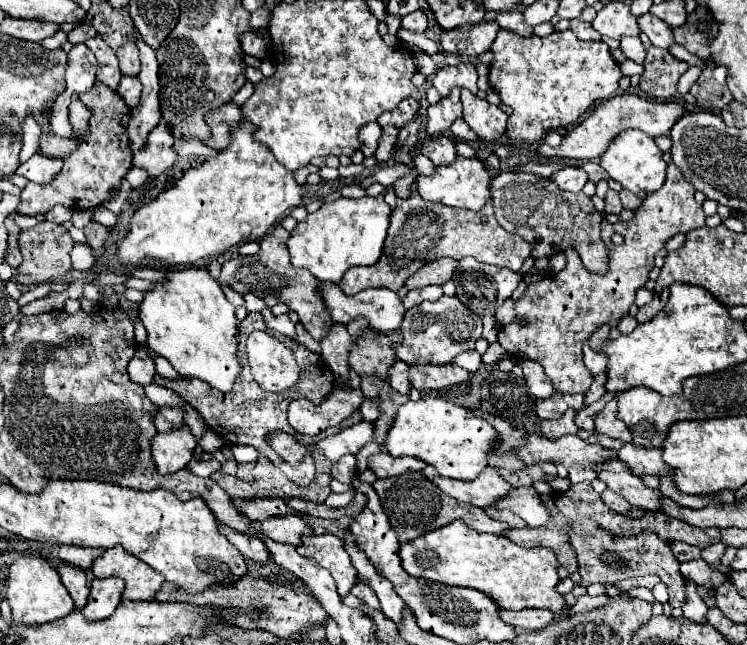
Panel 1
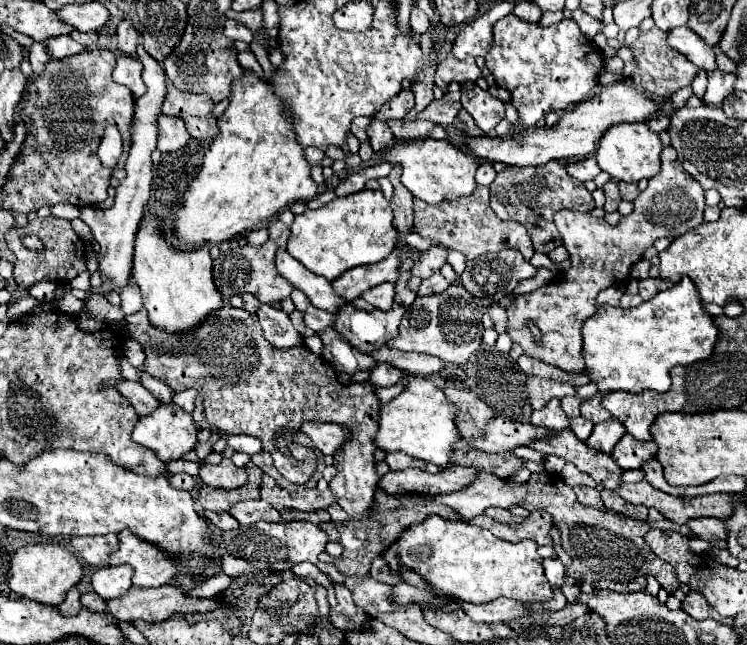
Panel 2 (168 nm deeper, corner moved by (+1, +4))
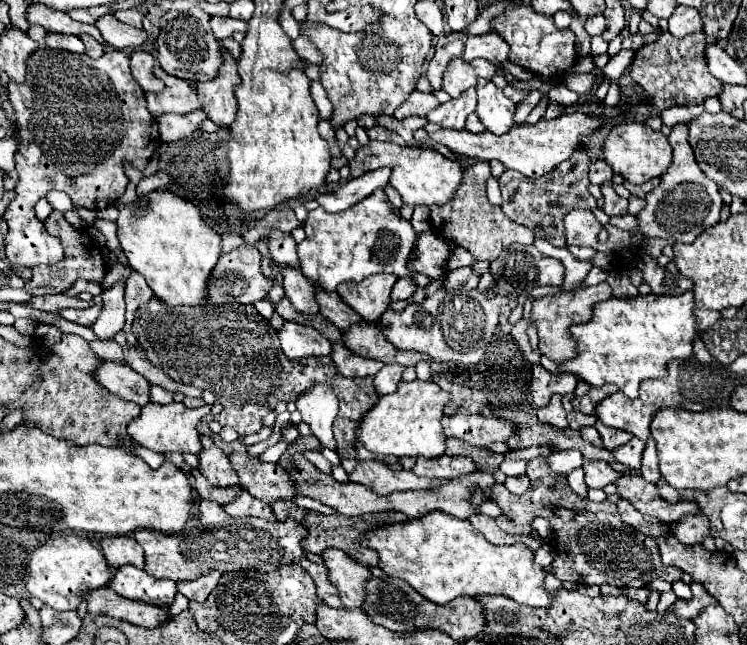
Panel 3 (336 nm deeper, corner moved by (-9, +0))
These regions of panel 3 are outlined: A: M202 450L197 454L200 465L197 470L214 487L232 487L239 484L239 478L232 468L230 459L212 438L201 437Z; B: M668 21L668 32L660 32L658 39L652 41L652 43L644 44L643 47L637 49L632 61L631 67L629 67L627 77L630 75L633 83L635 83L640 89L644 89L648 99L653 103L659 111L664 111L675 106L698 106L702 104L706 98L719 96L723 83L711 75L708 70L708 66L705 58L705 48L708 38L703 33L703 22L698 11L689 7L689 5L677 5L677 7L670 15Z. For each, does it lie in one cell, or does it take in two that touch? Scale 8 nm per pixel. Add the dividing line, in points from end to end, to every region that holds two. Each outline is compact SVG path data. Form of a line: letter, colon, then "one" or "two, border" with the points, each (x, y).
A: one
B: two, border (668, 32), (681, 37), (698, 31), (702, 32)

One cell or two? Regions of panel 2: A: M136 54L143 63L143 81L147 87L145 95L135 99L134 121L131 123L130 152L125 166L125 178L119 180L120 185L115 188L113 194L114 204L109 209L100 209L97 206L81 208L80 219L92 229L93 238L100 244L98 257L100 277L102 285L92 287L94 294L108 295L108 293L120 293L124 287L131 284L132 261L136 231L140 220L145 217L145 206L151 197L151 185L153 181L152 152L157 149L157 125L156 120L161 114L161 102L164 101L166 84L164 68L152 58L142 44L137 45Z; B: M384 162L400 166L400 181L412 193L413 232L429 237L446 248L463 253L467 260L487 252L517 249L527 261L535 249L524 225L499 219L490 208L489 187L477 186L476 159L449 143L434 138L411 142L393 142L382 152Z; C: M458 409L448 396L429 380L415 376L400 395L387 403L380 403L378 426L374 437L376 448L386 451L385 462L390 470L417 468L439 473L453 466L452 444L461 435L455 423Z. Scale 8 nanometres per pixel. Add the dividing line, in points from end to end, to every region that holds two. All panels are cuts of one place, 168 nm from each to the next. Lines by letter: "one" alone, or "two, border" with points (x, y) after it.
A: one
B: two, border (477, 186), (465, 196), (442, 200), (435, 204), (414, 199)
C: two, border (387, 454), (394, 450), (401, 450), (413, 457), (426, 460), (432, 465), (443, 467)

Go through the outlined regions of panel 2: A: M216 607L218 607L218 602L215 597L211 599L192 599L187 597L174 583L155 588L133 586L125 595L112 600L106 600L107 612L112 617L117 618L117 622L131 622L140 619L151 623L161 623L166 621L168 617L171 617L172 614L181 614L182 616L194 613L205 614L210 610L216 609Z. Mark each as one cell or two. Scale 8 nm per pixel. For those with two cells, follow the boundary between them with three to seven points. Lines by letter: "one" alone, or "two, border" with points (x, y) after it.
A: one

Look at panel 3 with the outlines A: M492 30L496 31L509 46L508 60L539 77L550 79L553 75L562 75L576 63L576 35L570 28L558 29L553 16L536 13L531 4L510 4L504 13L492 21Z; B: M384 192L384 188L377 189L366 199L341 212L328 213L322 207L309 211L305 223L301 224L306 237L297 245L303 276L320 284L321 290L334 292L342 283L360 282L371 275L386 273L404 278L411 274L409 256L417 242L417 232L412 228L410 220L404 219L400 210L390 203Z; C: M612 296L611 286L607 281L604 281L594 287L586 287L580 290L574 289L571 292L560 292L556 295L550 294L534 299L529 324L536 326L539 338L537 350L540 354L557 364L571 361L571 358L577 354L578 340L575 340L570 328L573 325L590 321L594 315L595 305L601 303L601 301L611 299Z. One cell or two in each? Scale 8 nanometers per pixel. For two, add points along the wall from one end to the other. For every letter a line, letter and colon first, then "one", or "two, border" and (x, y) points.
A: one
B: one
C: one

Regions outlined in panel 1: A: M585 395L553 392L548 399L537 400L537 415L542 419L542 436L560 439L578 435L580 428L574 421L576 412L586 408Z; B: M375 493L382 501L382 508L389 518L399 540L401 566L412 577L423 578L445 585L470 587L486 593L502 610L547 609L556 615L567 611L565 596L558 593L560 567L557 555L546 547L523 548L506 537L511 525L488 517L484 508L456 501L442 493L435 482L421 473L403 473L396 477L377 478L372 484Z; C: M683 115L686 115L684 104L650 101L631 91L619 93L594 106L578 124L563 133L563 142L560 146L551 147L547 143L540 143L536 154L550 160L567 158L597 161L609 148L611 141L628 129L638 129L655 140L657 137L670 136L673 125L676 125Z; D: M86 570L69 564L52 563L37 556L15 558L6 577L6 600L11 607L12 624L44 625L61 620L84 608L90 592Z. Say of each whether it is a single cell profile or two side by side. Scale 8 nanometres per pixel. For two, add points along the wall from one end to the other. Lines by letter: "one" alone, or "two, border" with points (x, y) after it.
A: two, border (575, 412), (570, 407), (558, 418), (542, 420)
B: two, border (505, 536), (496, 533), (480, 532), (464, 521), (455, 519), (435, 530), (400, 544)
C: one
D: two, border (55, 563), (57, 576), (76, 608)

